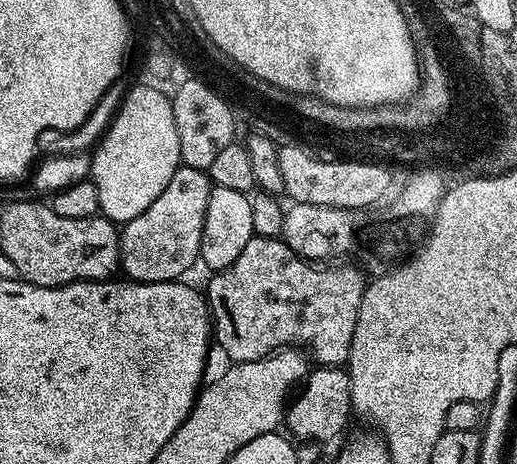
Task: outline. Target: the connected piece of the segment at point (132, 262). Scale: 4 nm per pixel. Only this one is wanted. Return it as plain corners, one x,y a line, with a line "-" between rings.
200,168
177,169
167,182
163,194
143,210
143,214
131,218
120,229
120,271
130,280
144,284
151,282
180,281
181,276
194,263
198,263
203,238
203,218
207,214
207,198
211,181

